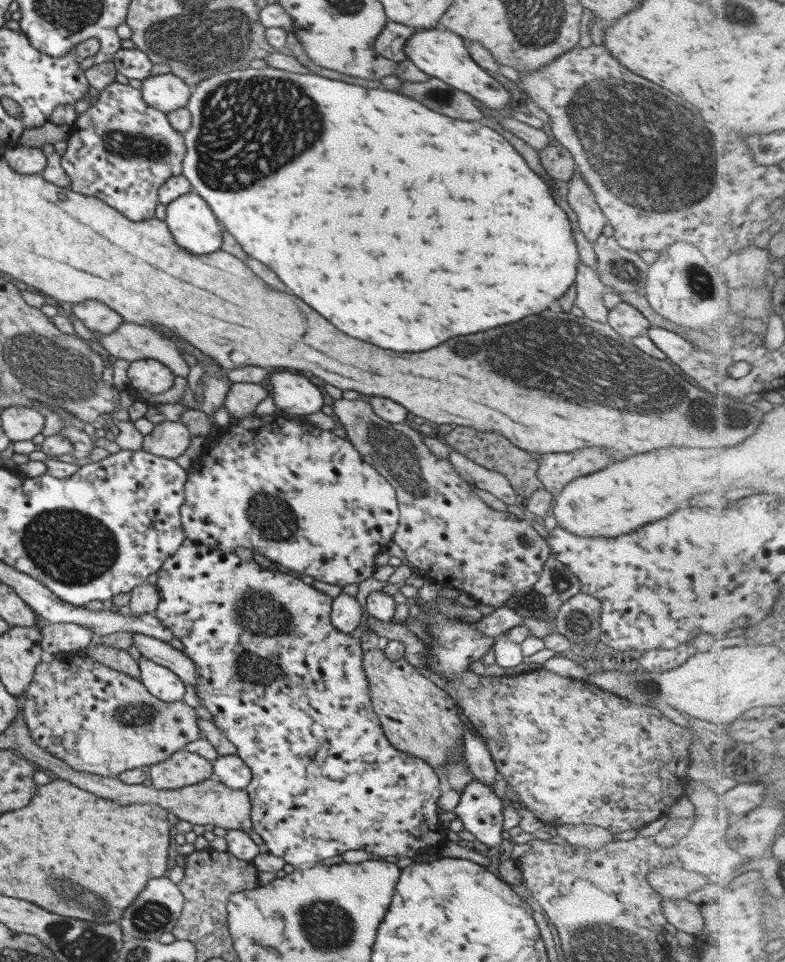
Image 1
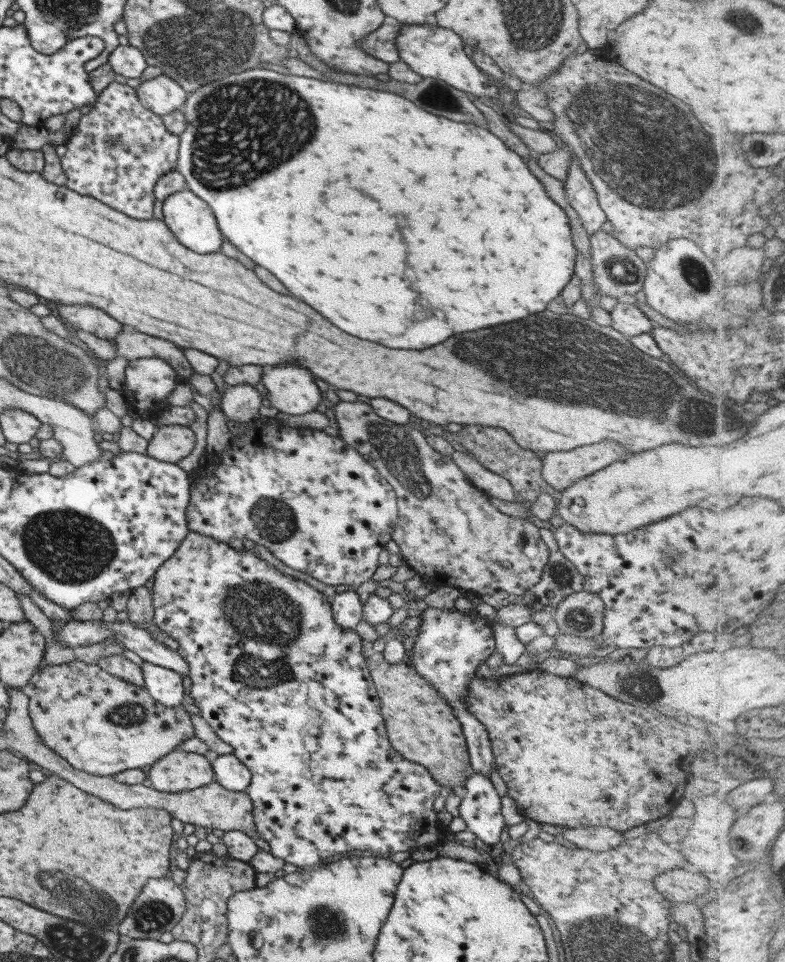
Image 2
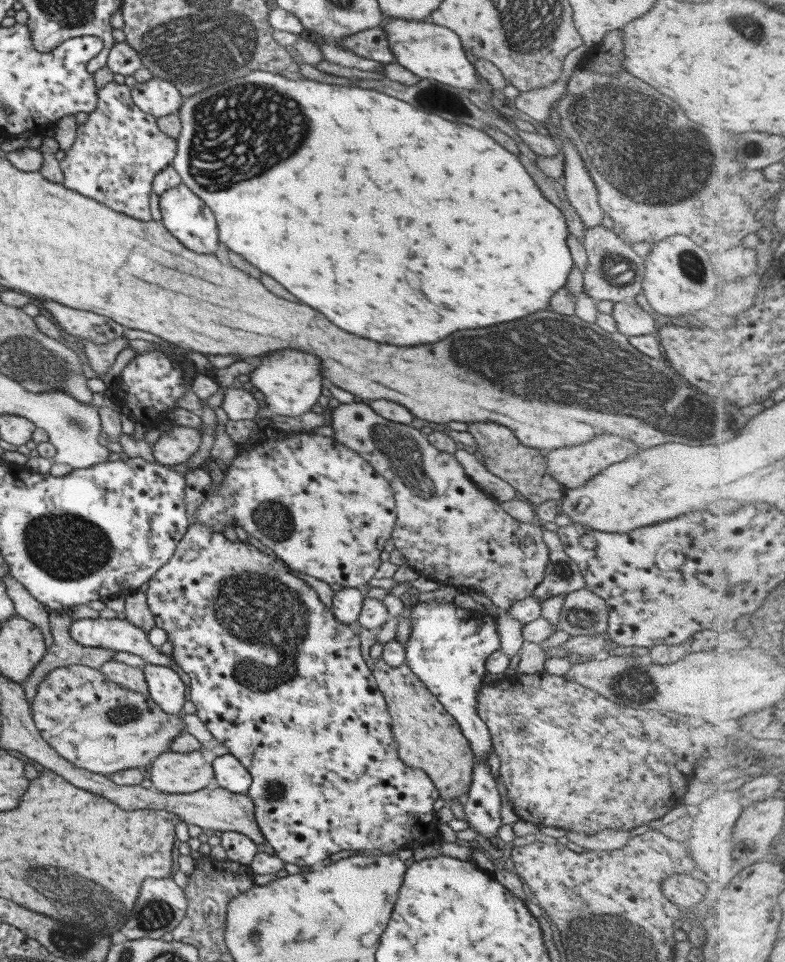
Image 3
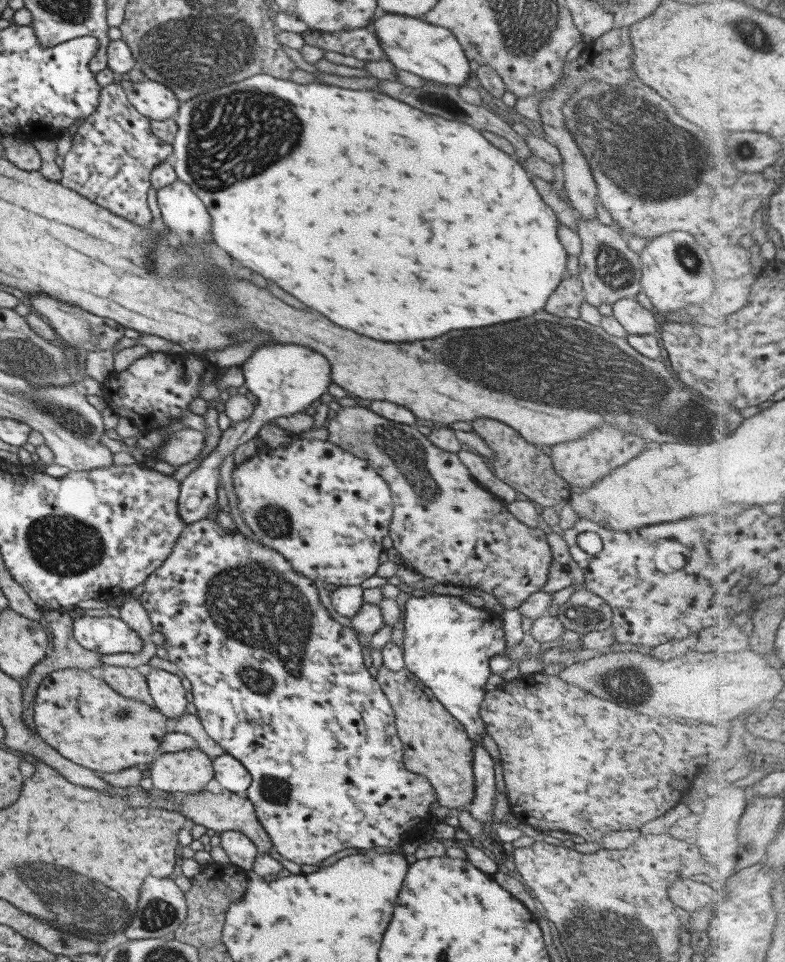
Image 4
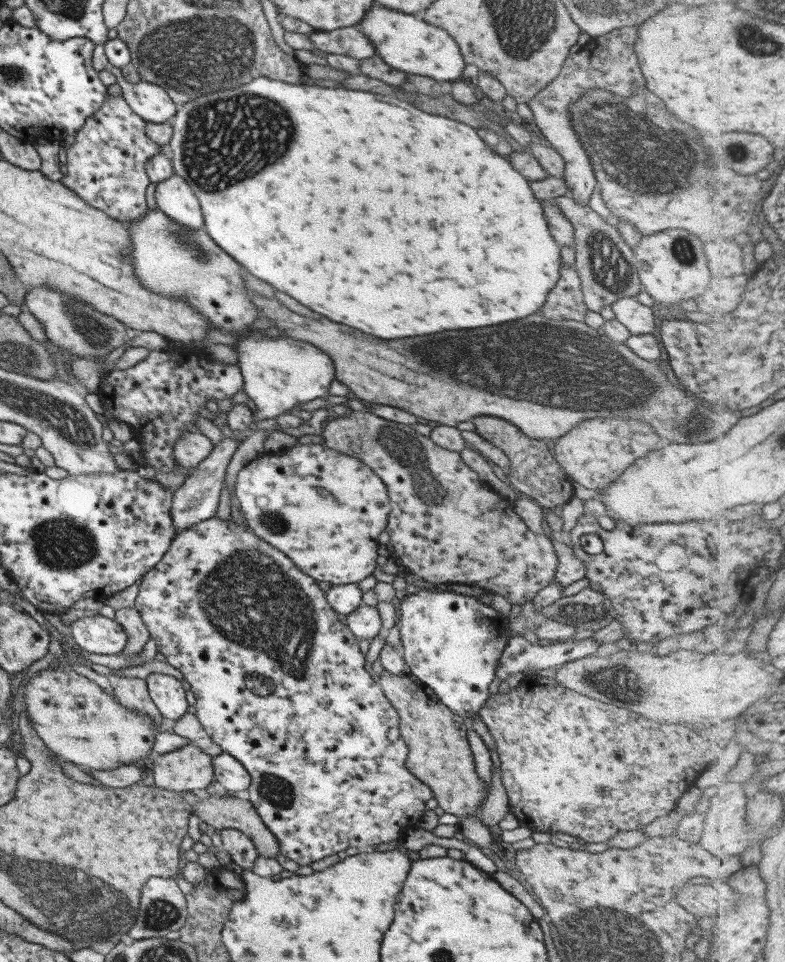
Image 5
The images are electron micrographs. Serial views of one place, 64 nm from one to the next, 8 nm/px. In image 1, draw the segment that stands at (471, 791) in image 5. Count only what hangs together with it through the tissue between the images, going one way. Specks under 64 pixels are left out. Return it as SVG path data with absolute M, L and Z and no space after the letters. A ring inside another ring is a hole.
M372 645L363 650L361 668L370 686L372 709L391 746L426 762L433 770L444 768L446 756L463 755L463 725L457 717L459 708L443 689L419 674L404 658L389 661L382 650Z

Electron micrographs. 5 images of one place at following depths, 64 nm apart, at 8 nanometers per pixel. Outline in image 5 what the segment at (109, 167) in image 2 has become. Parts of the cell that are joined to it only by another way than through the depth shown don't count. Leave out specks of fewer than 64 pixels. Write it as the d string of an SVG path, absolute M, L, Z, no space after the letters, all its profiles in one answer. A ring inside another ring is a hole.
M107 95L91 117L79 127L74 134L74 142L66 149L65 176L61 176L59 182L75 193L85 204L104 212L109 218L119 221L132 221L140 219L148 211L145 205L145 189L148 182L145 172L145 161L151 158L157 151L166 152L163 145L151 142L144 133L145 121L127 107L123 97Z

